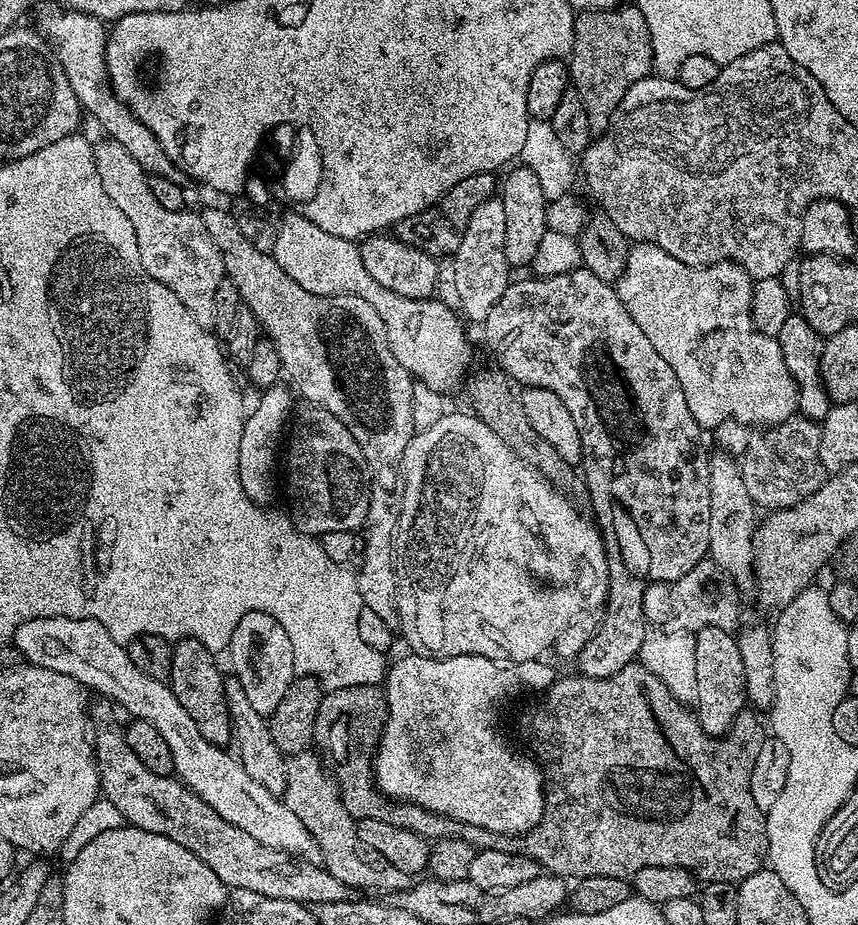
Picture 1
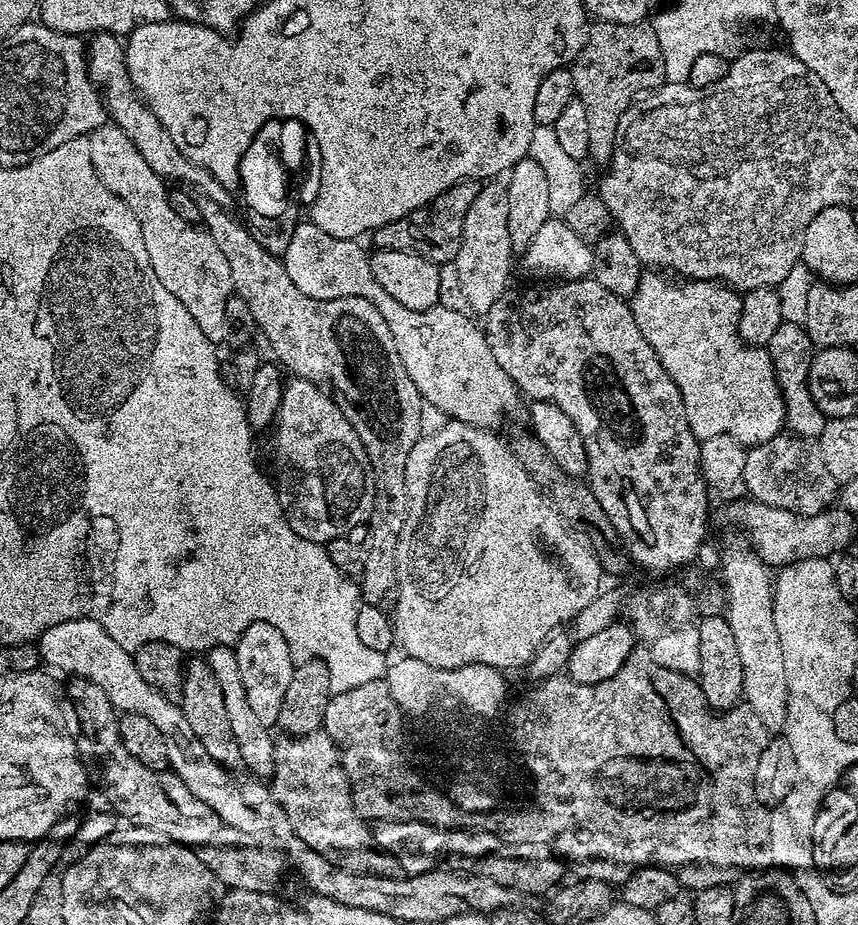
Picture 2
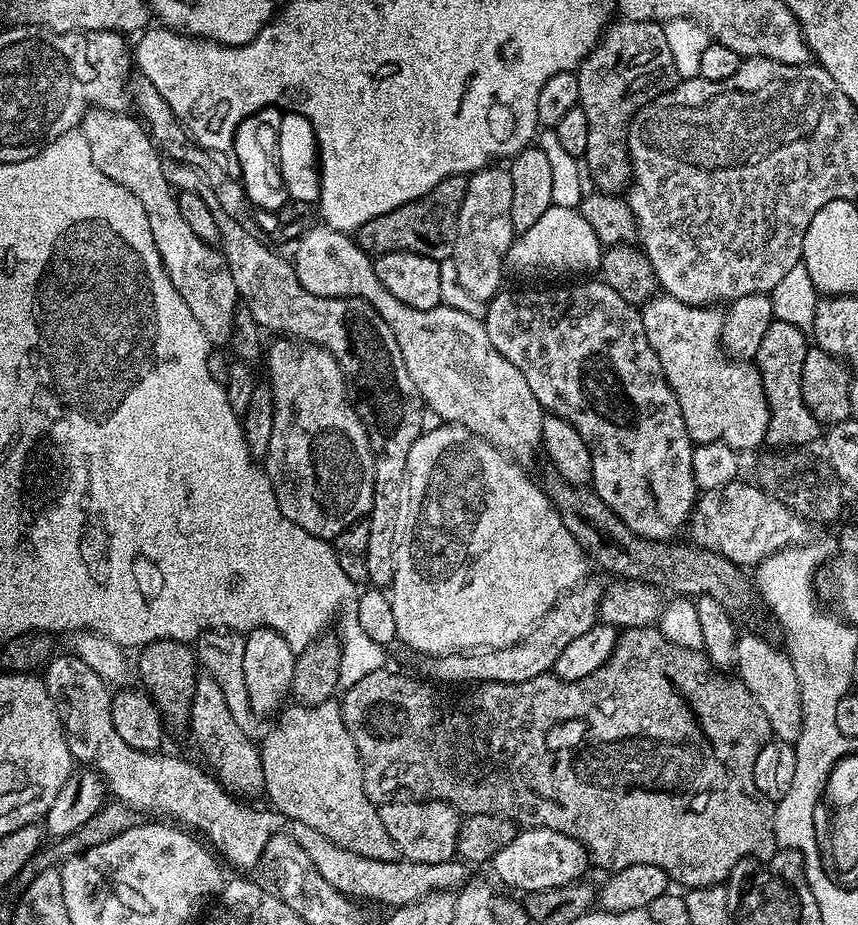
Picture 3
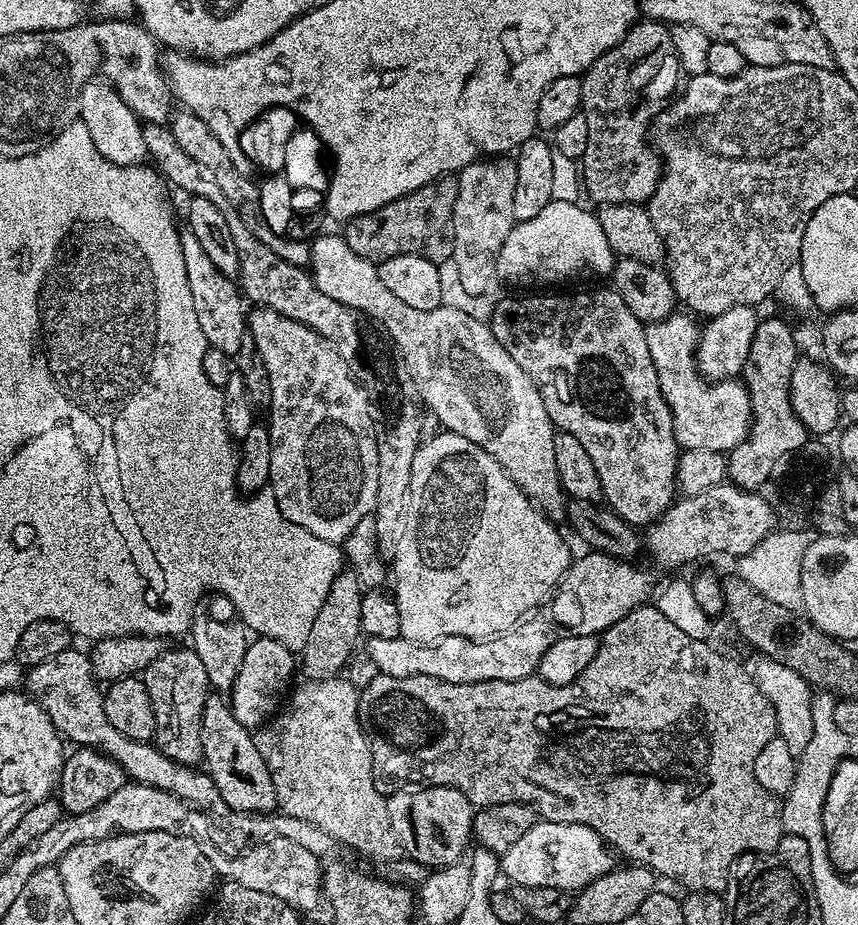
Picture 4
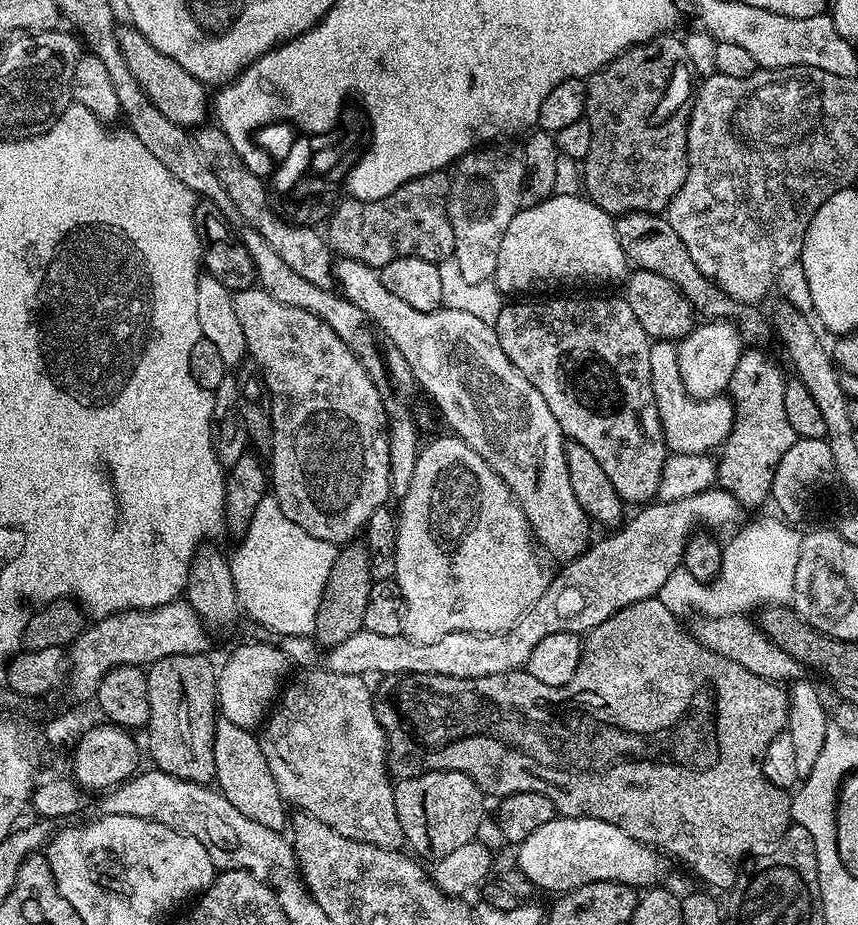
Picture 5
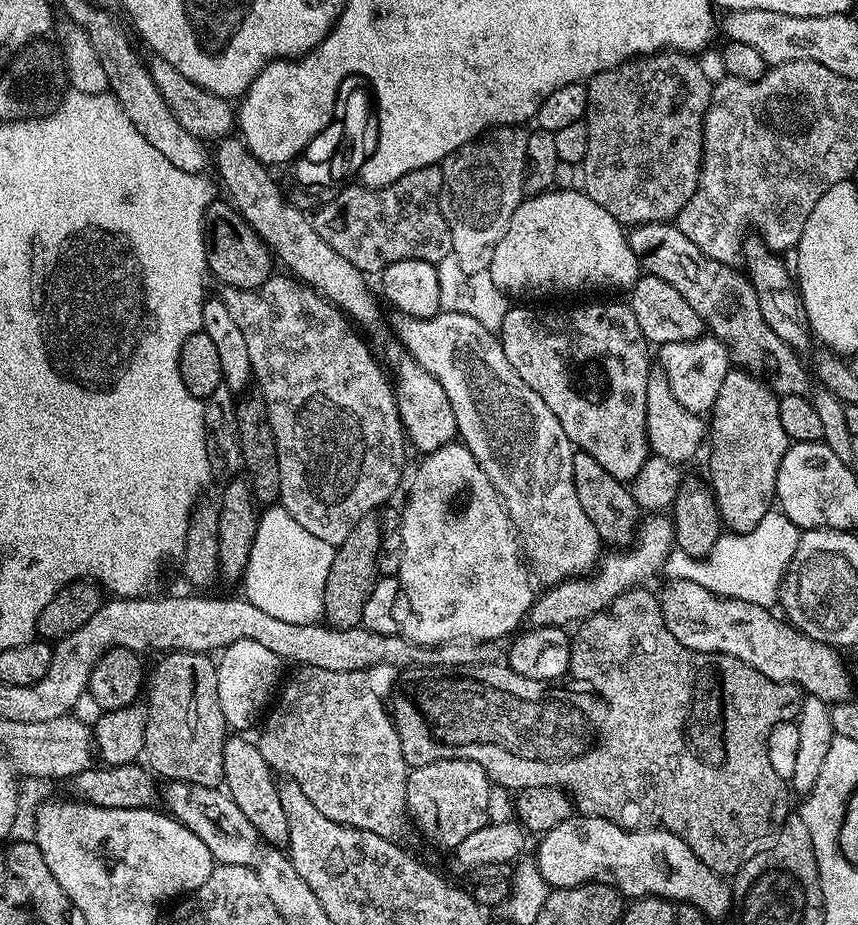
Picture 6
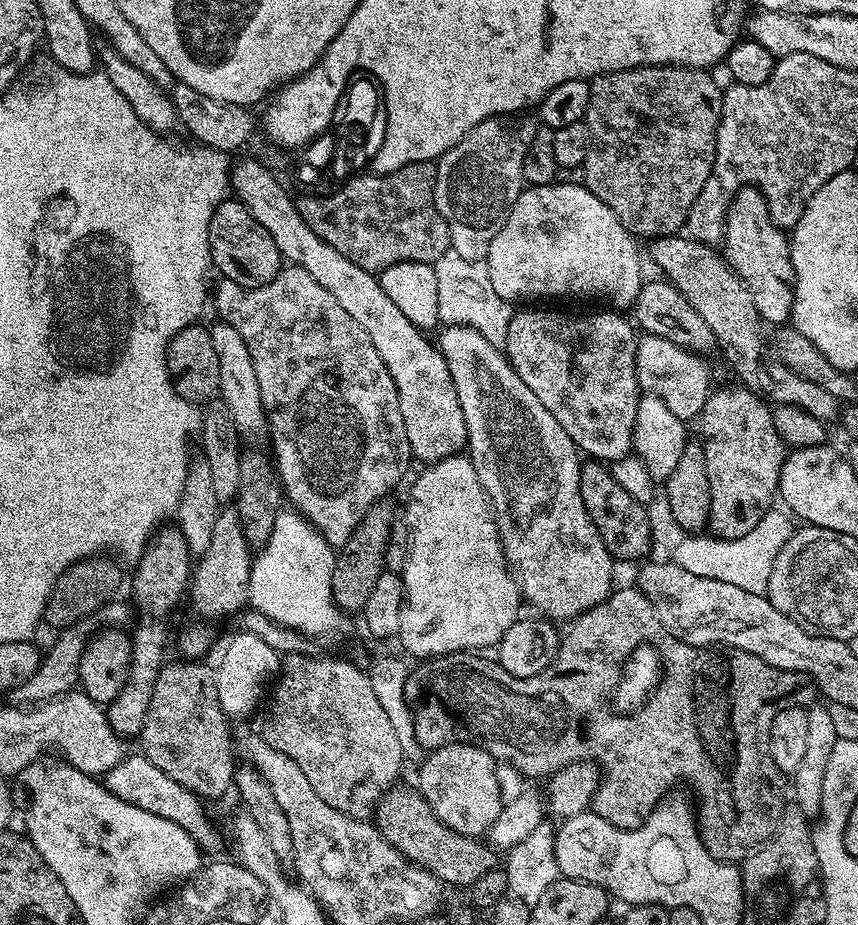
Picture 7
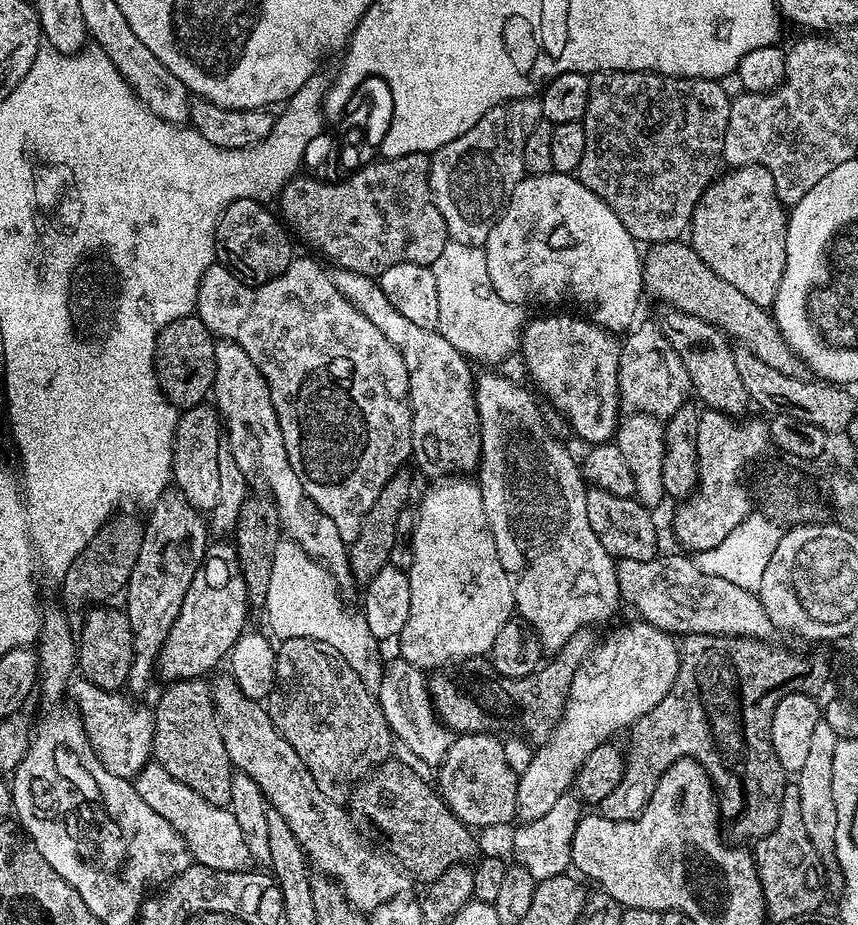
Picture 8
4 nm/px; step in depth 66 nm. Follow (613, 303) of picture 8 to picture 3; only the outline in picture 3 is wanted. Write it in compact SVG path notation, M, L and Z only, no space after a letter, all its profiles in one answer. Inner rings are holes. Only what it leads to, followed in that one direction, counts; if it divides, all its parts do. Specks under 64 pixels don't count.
M557 208L546 210L530 230L519 233L513 239L508 251L507 267L516 272L528 272L537 268L544 272L592 272L600 267L602 245L600 240L590 230L590 222L582 218L582 214L575 208Z

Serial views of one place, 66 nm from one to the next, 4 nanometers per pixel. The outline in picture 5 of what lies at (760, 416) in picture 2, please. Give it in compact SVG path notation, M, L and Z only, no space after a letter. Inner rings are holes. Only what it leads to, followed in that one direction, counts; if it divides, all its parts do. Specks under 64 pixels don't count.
M656 340L653 343L650 350L650 382L654 390L654 402L658 402L664 445L669 453L711 453L719 449L724 439L732 433L736 410L732 407L731 399L724 394L709 400L694 399L682 382L682 374L678 374L678 354L672 340Z

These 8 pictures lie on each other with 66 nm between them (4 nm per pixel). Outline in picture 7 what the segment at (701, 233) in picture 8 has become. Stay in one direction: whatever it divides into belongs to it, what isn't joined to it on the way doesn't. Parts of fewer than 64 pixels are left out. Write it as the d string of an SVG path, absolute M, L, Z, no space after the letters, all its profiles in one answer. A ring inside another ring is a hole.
M745 186L729 203L724 222L722 256L750 290L750 298L754 298L761 321L771 326L787 325L792 318L792 303L796 293L792 246L785 229L770 218L768 203L759 188Z

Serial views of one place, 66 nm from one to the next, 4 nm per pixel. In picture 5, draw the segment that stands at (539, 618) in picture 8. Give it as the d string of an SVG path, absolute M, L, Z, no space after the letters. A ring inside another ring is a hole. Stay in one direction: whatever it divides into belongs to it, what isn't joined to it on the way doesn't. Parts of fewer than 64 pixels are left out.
M337 259L334 280L338 288L340 284L339 291L343 296L354 302L362 314L370 317L388 343L399 350L402 358L406 358L413 381L423 391L424 388L428 391L429 398L440 407L445 422L452 427L449 429L466 441L492 467L494 474L506 482L512 497L519 502L524 517L528 519L535 543L559 562L581 556L590 543L590 521L582 506L578 506L578 498L574 498L574 489L570 486L570 474L566 474L564 431L558 426L558 418L550 414L546 398L542 398L542 394L538 394L531 382L513 366L510 358L506 358L506 350L502 350L502 342L498 342L495 327L482 322L482 318L474 318L474 314L465 314L463 310L450 310L443 306L436 312L414 310L414 306L394 298L394 294L382 286L377 269L362 262Z

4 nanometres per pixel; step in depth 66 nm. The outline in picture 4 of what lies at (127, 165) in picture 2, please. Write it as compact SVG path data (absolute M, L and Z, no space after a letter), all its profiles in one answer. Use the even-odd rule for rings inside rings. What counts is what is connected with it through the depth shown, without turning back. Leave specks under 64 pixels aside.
M103 78L85 80L80 85L80 91L75 97L74 104L78 109L79 123L84 124L86 130L90 130L90 138L94 138L94 146L110 163L122 165L139 164L147 157L148 151L144 141L141 117L136 116L134 110L130 110L130 106L126 106L126 102L122 102L122 98L116 93L116 89L107 80ZM184 230L180 234L180 245L184 251L186 262L186 282L190 282L190 294L194 297L194 310L198 314L198 322L202 325L202 334L206 334L209 348L222 350L229 358L235 357L236 351L242 343L246 333L246 305L245 297L233 277L222 274L214 262L198 246L198 238Z

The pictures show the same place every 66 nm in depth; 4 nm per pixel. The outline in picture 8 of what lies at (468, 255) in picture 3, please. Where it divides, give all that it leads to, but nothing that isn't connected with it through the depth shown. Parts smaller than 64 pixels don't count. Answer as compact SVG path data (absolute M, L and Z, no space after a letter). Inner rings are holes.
M539 99L513 100L500 105L499 108L490 109L477 124L470 126L470 130L466 130L466 134L454 138L454 142L446 142L446 146L431 153L430 186L432 187L432 197L446 222L448 234L452 240L463 244L484 245L490 230L499 220L505 204L508 203L509 194L526 175L524 171L526 138L530 134L530 130L534 130L534 126L538 126L543 114L544 111Z

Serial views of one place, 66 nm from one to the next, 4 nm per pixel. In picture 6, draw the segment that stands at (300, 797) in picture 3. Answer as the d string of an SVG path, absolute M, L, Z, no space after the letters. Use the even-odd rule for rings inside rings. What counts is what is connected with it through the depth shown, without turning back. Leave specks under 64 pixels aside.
M305 667L293 672L296 673L290 678L287 677L286 683L279 689L278 699L275 701L274 707L267 713L266 719L263 721L263 724L265 723L264 733L258 737L262 758L266 758L266 762L272 768L273 773L294 780L298 786L302 786L302 794L306 794L306 798L310 798L310 802L314 802L314 806L318 806L318 810L322 810L322 814L326 814L326 818L358 830L370 830L370 834L378 834L387 840L396 840L404 820L406 824L406 805L408 803L406 786L408 785L410 766L404 761L402 742L398 738L398 730L392 724L392 718L385 701L370 690L368 676L362 672Z

